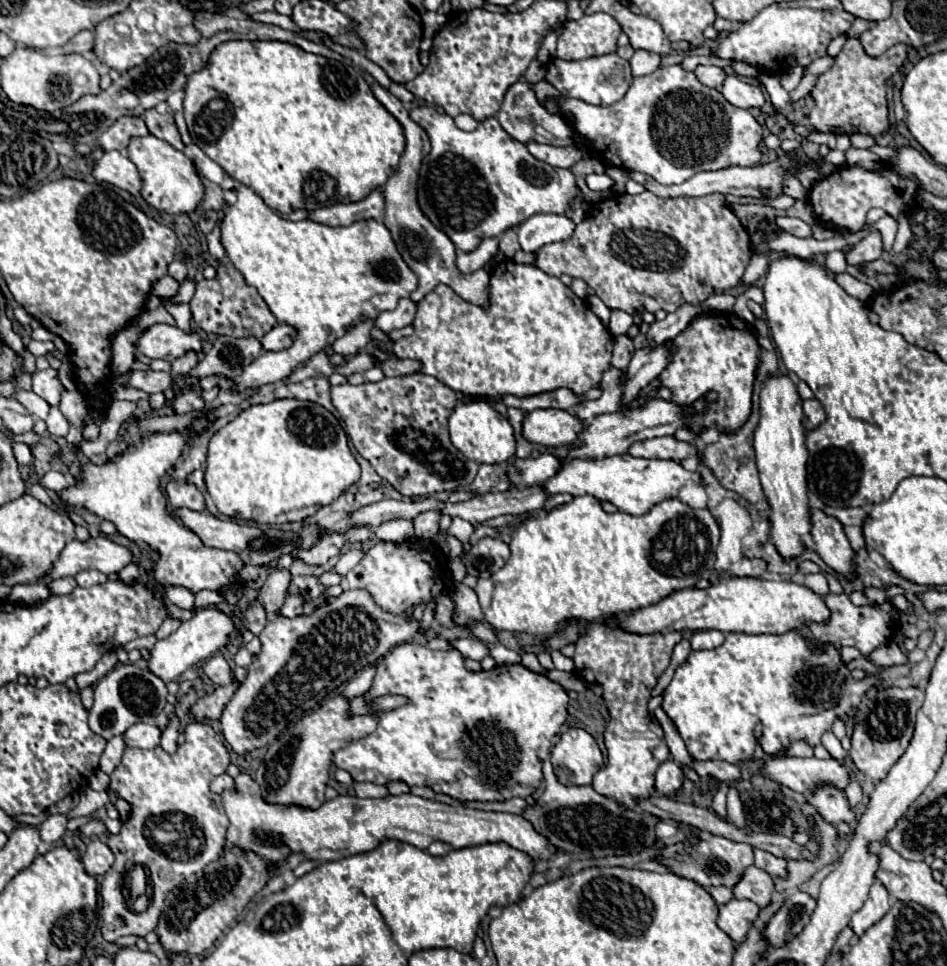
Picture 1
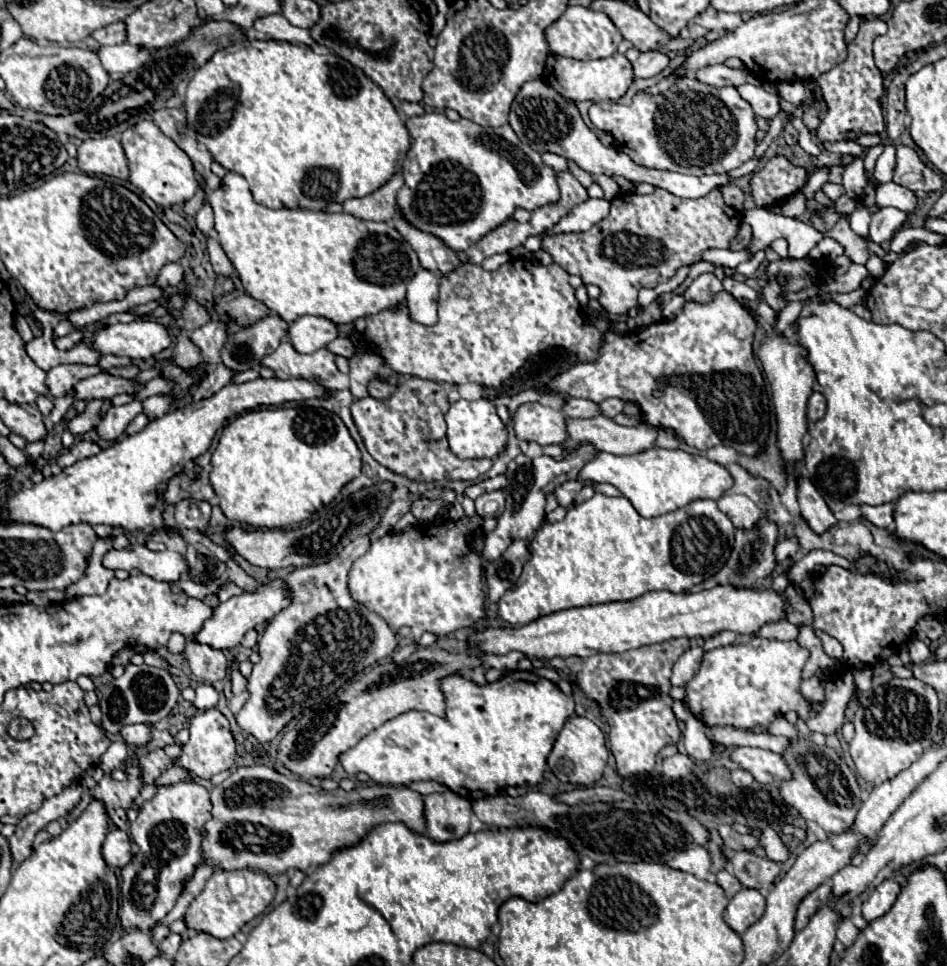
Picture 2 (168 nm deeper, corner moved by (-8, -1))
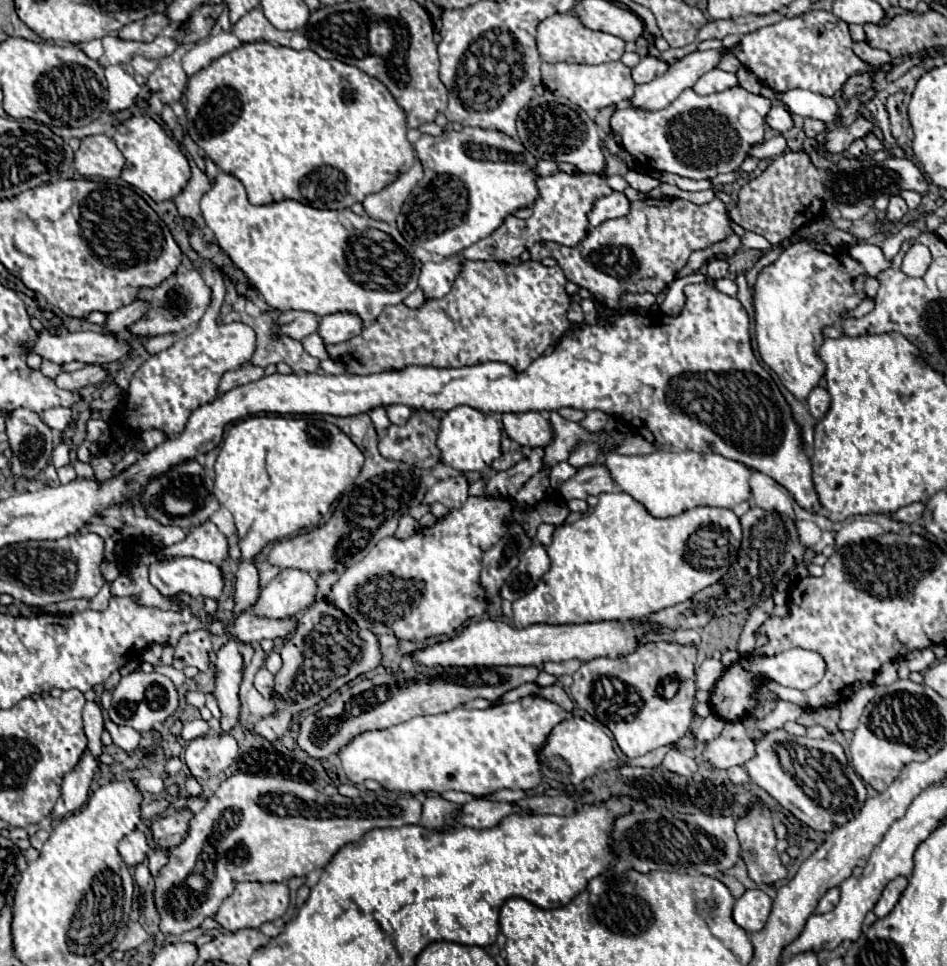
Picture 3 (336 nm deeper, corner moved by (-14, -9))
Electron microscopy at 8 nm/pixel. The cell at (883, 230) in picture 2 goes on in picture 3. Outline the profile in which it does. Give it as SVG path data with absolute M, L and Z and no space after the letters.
M892 197L890 205L888 205L888 211L886 211L886 219L896 221L896 219L902 219L906 213L908 213L906 201L902 197Z

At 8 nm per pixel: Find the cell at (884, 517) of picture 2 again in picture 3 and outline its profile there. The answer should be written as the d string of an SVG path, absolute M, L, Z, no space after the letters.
M912 503L908 507L898 509L892 517L898 521L904 521L904 523L922 523L924 509L926 509L926 503Z

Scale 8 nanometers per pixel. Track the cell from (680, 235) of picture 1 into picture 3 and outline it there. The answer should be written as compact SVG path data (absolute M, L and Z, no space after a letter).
M650 197L634 201L632 211L626 217L608 219L606 223L600 223L590 231L586 239L580 241L576 247L564 247L558 243L536 243L530 249L530 259L556 259L568 281L588 289L598 301L604 301L610 309L616 311L620 309L618 297L624 291L658 295L688 263L692 251L706 249L732 235L728 215L720 199L712 199L704 205L694 205L684 199Z

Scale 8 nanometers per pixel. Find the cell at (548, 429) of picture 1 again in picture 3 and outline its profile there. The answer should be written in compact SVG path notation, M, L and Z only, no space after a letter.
M536 411L504 413L502 427L506 435L522 447L546 447L552 441L552 427Z

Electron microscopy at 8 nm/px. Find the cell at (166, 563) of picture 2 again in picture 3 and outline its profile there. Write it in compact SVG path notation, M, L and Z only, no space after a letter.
M174 557L150 565L150 583L162 595L192 595L218 599L224 589L224 573L218 565L194 557Z

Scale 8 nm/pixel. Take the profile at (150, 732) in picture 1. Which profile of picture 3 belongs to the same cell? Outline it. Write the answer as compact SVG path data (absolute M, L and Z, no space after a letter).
M104 719L104 729L110 733L114 745L122 747L124 751L134 751L140 741L140 733L134 731L132 727L122 727L116 723L110 723L110 719Z

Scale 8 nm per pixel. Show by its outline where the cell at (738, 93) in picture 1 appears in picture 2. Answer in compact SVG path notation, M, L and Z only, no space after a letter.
M740 85L738 87L738 93L744 101L750 103L750 107L754 109L754 113L758 117L764 117L764 119L772 119L778 115L780 111L780 103L778 103L778 95L774 93L768 93L766 89L762 87L756 87L756 85Z

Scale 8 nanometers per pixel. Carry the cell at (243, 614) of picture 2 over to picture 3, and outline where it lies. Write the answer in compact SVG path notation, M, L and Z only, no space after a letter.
M282 569L262 589L258 603L252 607L252 613L270 619L296 615L314 601L316 587L316 577L312 577L308 571Z

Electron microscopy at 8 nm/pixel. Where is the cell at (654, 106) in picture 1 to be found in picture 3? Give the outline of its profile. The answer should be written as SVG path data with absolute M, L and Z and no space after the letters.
M730 87L712 95L682 91L678 99L656 113L618 109L610 117L610 127L622 135L622 143L646 171L670 171L690 179L710 179L718 173L736 171L746 159L746 151L762 143L766 115L772 101L748 93L742 87Z

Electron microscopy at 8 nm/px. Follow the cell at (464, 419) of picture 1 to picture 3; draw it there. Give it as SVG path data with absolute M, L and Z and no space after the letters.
M462 405L462 407L450 409L440 419L440 431L438 431L436 445L442 453L440 455L442 463L454 467L456 471L486 473L490 469L490 463L502 455L500 453L500 437L502 437L500 423L492 415L486 415L478 409Z

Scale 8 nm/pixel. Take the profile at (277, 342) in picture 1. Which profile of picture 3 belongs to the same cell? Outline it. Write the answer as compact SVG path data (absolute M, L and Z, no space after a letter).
M342 311L342 315L324 315L320 319L320 337L324 343L342 343L360 335L364 329L362 319L350 311Z

